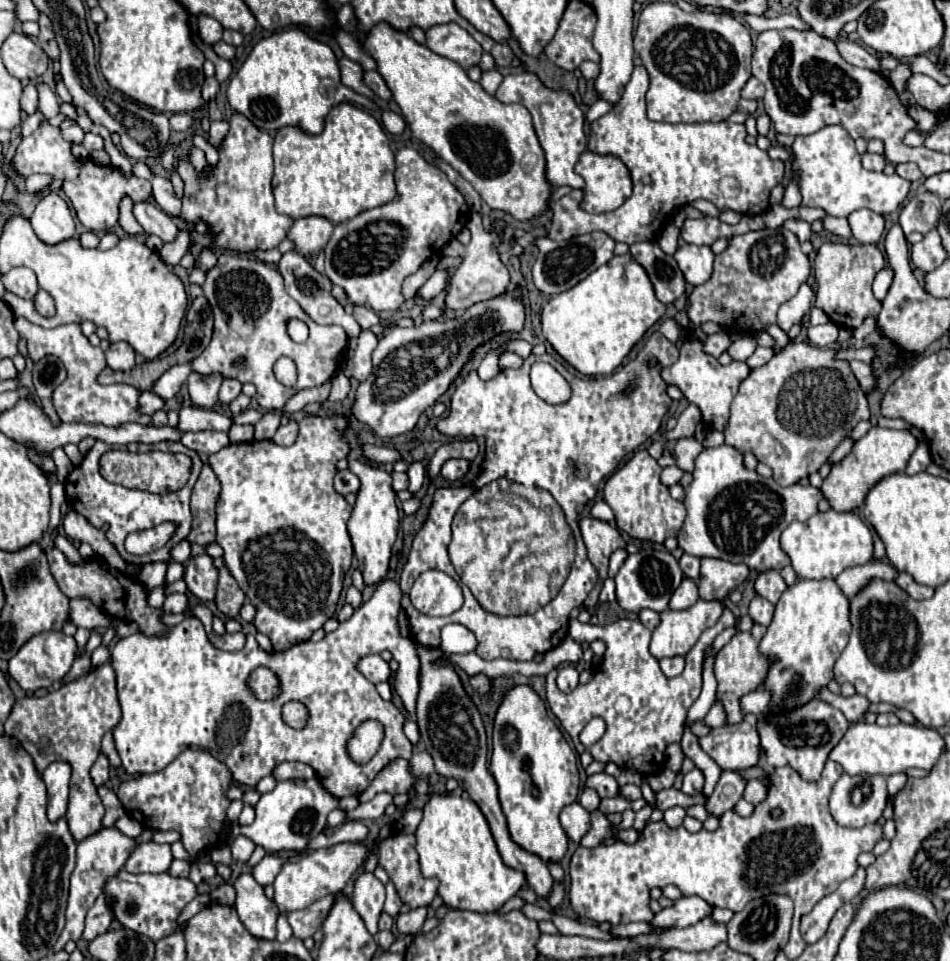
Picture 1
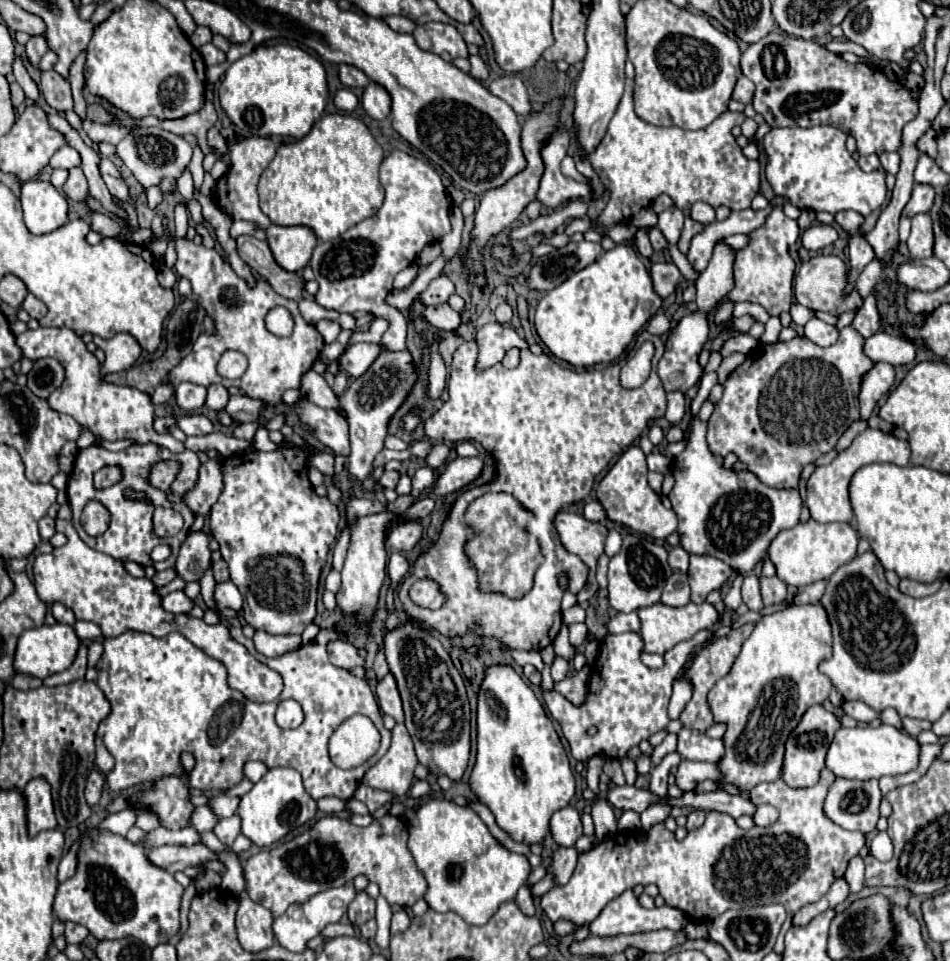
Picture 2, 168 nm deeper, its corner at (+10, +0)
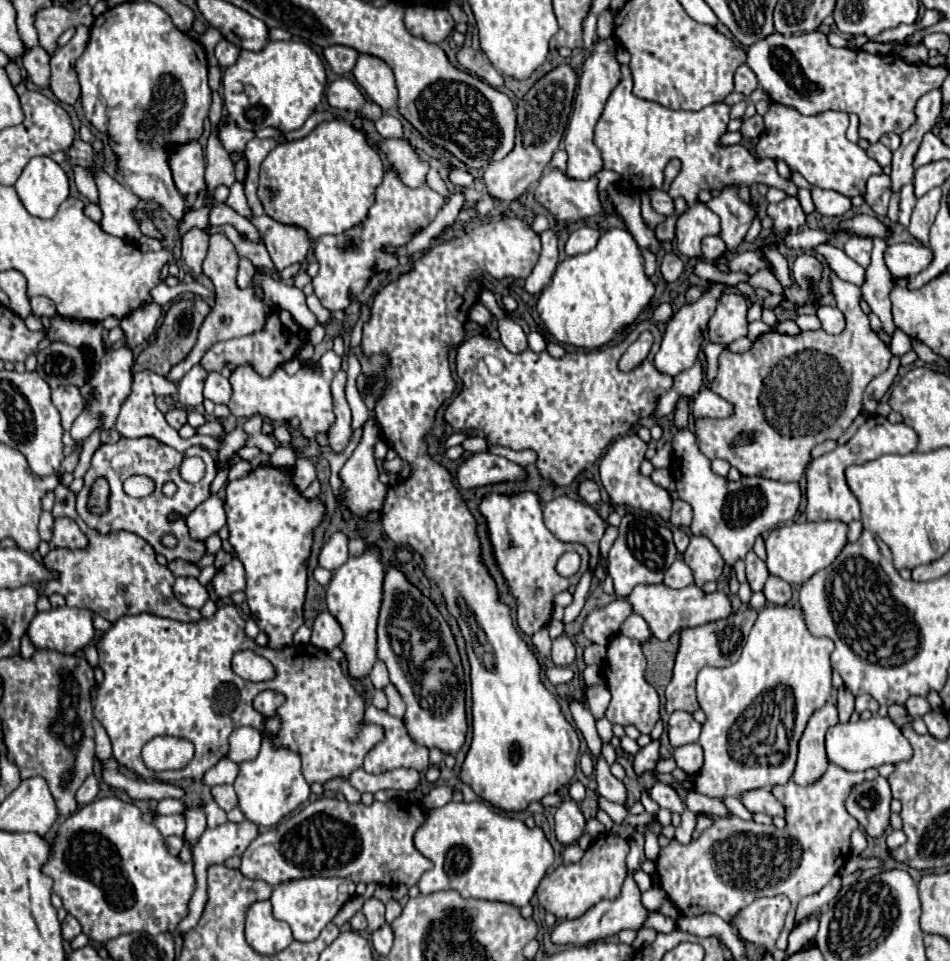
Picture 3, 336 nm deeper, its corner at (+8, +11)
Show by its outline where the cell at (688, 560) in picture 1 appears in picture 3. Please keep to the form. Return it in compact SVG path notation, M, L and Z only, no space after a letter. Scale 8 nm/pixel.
M675 528L673 530L673 541L680 554L683 554L688 547L690 537L681 529Z

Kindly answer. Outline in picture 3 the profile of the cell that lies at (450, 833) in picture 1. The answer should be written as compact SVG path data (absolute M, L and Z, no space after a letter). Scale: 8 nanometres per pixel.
M480 800L448 802L440 808L426 810L426 820L414 834L414 846L434 864L434 868L424 872L418 882L418 888L422 894L456 890L464 898L498 900L498 902L514 904L518 908L530 902L548 866L554 862L554 850L538 826L530 830L522 820L498 814L486 802L480 802Z

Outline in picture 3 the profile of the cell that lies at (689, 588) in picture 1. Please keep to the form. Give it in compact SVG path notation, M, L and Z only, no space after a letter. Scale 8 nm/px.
M678 556L674 560L674 564L666 570L666 576L664 576L664 584L674 588L674 590L680 590L680 588L686 588L690 584L694 584L694 578L692 578L692 570L686 566L686 562Z

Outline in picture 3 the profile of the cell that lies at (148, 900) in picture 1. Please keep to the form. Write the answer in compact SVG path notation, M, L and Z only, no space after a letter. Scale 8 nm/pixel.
M116 796L98 798L82 806L60 826L44 872L54 878L54 894L62 898L66 912L82 924L82 932L88 938L100 944L126 932L174 932L178 922L188 914L188 900L196 884L192 864L170 856L158 828L144 822L134 804L124 804Z

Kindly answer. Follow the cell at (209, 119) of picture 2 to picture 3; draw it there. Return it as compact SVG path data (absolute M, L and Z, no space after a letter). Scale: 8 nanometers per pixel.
M78 26L72 39L50 59L50 89L62 104L74 105L80 98L80 85L74 65L83 54L90 28Z

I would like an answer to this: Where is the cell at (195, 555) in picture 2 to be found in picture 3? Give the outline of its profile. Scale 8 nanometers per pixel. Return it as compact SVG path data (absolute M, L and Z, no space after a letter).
M212 494L186 518L186 524L190 530L190 538L198 542L206 542L206 538L218 534L218 530L226 524L222 500L216 494Z

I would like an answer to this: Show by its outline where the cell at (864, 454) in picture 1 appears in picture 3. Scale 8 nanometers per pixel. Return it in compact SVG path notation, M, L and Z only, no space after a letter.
M878 414L870 416L844 446L838 446L836 450L832 450L820 458L814 458L808 464L808 468L806 468L806 478L808 478L806 516L808 516L808 520L842 520L846 524L852 520L858 520L860 504L846 484L844 470L852 464L864 464L882 454L910 454L916 450L916 442L918 442L918 436L910 426L890 424L884 416L878 416Z

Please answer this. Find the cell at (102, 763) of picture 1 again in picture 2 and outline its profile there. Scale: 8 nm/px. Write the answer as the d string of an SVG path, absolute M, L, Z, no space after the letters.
M94 769L94 771L90 773L88 785L86 785L86 803L88 803L90 807L94 807L94 805L98 803L100 793L102 793L102 787L104 787L104 775L102 775L98 769Z

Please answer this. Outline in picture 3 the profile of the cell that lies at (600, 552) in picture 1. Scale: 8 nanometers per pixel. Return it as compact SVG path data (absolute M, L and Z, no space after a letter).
M558 496L544 506L544 522L548 530L562 542L580 542L590 552L588 570L598 566L598 542L608 528L608 522L600 514L580 500Z

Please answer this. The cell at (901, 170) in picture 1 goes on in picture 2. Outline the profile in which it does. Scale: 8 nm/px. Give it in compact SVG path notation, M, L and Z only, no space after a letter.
M882 153L880 161L882 161L882 167L884 167L886 173L896 175L896 171L900 167L900 155L898 153Z

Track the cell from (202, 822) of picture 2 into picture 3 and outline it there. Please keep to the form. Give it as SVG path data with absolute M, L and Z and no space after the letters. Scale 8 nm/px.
M143 814L143 820L156 824L156 828L164 834L164 836L184 836L184 826L186 826L186 814L172 814L172 816L158 816L157 814Z

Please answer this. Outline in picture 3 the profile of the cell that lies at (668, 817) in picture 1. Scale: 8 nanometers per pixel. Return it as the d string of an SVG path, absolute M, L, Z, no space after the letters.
M722 798L722 802L726 804L726 808L728 808L734 816L738 816L738 818L742 818L742 820L750 820L750 818L752 818L752 814L742 806L742 802L740 802L738 798Z

